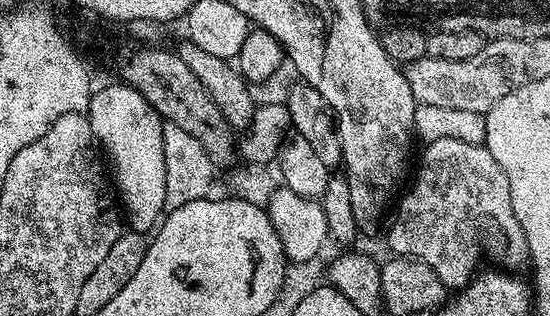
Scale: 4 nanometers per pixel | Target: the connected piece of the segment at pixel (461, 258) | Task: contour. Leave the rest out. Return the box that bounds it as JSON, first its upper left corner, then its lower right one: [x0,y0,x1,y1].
[385,137,530,289]

